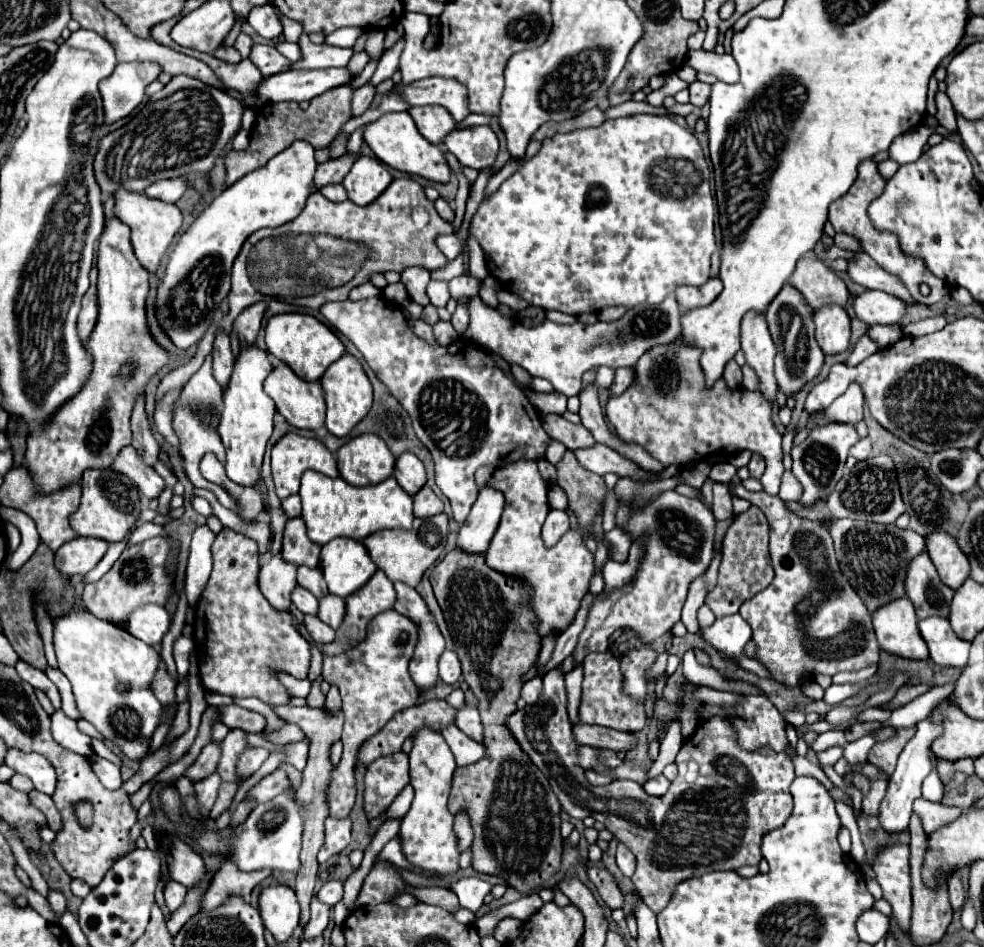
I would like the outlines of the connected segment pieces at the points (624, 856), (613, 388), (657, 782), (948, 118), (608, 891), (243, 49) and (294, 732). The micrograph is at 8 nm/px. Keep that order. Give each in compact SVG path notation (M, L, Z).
M618 845L618 851L616 851L616 863L620 867L620 871L628 877L632 877L634 869L636 869L636 857L632 855L630 849L624 849L624 845Z
M628 367L616 369L614 383L610 385L610 395L622 395L626 391L626 387L632 383L632 379L634 379L634 371L632 369L628 369Z
M658 775L644 783L644 789L648 789L650 795L664 795L668 791L668 787L670 787L670 781L664 775Z
M942 91L936 93L936 107L938 107L938 111L936 111L938 123L940 123L942 127L954 131L954 129L956 129L956 113L954 113L952 103L950 103L950 99L948 99L946 93L942 93Z
M588 867L586 871L588 871L588 879L596 885L598 895L602 897L602 901L610 909L622 907L622 895L620 895L620 889L618 889L614 877L606 869L598 869L598 867Z
M240 33L240 35L236 37L236 43L234 43L234 47L240 51L240 55L242 55L242 57L248 57L248 53L250 53L250 47L252 47L252 39L250 39L250 35L246 35L246 33Z
M286 723L282 729L276 729L272 731L270 735L266 735L272 743L298 743L298 741L304 741L304 733L298 725L292 725L292 723Z

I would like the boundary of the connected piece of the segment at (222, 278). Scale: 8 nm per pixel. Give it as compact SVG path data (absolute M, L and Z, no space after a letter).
M294 141L264 167L226 187L180 237L170 253L166 277L156 297L160 325L178 349L188 349L198 343L206 329L214 325L220 315L220 303L228 297L232 261L244 239L262 227L278 227L300 215L306 199L314 193L314 151L316 149L308 141Z

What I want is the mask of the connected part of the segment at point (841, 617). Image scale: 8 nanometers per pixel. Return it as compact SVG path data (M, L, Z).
M736 485L734 493L760 507L770 523L770 557L776 573L774 581L764 591L744 601L744 605L740 607L740 615L752 627L752 641L756 643L754 659L770 671L772 679L786 685L800 685L808 681L810 675L818 673L836 675L840 671L860 671L874 665L878 661L880 647L874 637L872 617L868 609L864 609L860 597L856 597L856 591L848 585L848 581L844 581L838 569L828 529L824 529L816 521L798 517L780 497L772 497L764 491L752 493L746 491L742 485Z

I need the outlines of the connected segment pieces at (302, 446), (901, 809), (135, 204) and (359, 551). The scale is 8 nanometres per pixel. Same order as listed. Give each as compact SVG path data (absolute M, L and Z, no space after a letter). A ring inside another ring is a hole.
M286 433L274 447L272 447L272 477L274 477L274 485L276 485L276 495L280 499L286 499L290 495L298 493L298 481L300 475L306 471L320 471L326 477L338 477L338 467L336 467L336 459L332 457L332 453L316 439L308 439L296 433Z
M936 705L926 719L916 723L916 735L906 743L904 751L898 757L896 771L890 777L886 797L884 797L884 801L880 805L880 811L878 811L878 817L880 817L880 823L882 823L884 829L888 829L888 831L902 831L902 829L908 827L908 819L912 815L912 803L914 803L914 799L920 797L922 781L932 771L932 759L930 759L932 751L930 751L930 745L932 745L932 741L936 737L942 735L942 731L944 731L944 717L942 717L942 709Z
M120 189L120 193L116 193L114 197L116 197L116 215L120 215L120 219L132 229L132 247L134 247L138 261L142 263L142 267L146 271L154 273L158 269L168 245L172 243L174 235L182 227L182 221L184 221L182 211L176 205L156 201L156 199L144 197L144 193L132 193L126 189Z
M338 537L322 547L320 571L328 583L328 591L338 597L358 591L376 569L362 541Z

